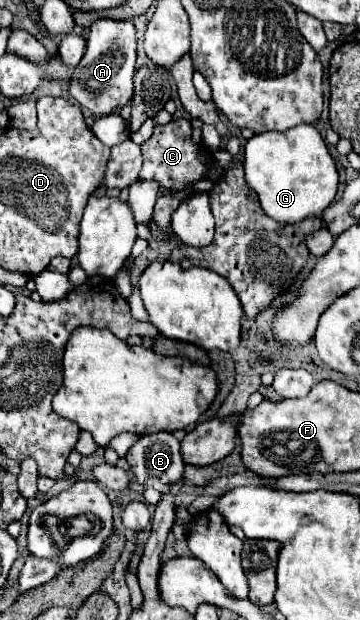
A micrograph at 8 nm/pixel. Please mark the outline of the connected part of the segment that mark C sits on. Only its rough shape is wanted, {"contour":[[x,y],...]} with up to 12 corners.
{"contour":[[191,121],[155,127],[141,145],[141,179],[163,185],[153,219],[169,227],[183,187],[205,177],[211,155]]}

